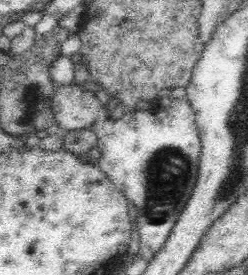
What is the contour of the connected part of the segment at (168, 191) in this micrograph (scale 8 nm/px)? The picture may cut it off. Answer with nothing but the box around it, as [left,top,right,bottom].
[91,99,201,259]

